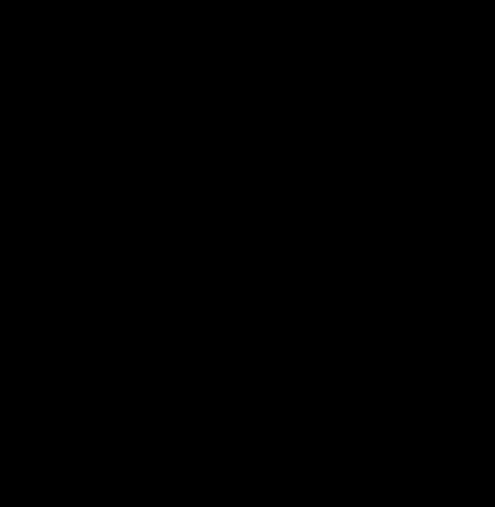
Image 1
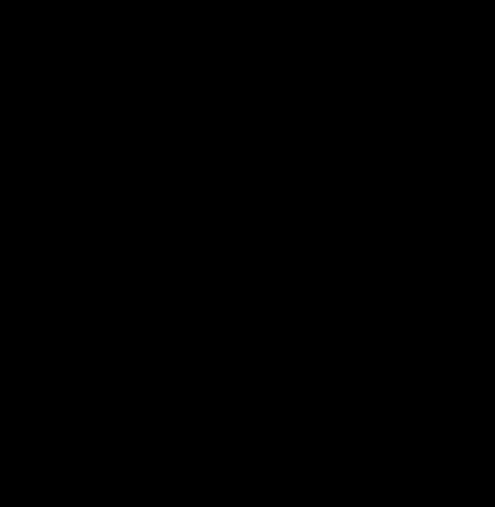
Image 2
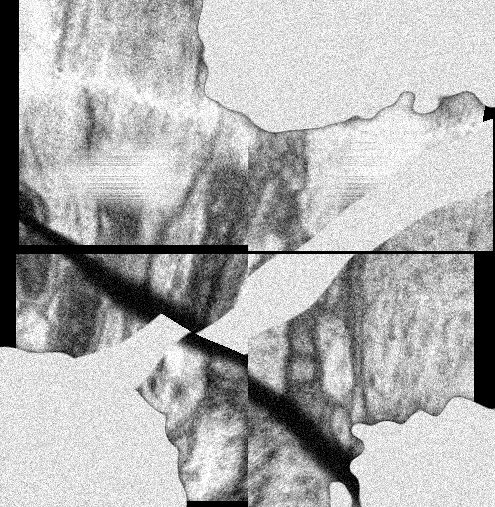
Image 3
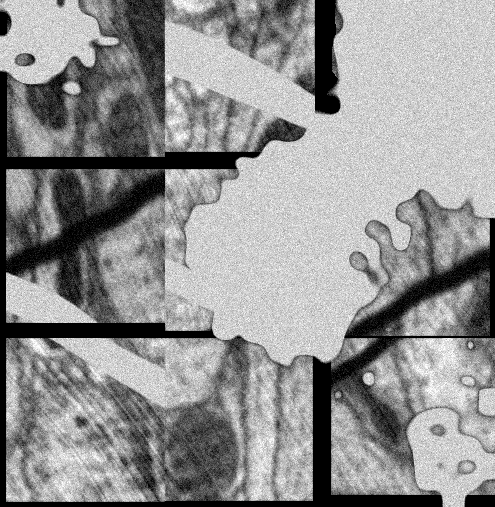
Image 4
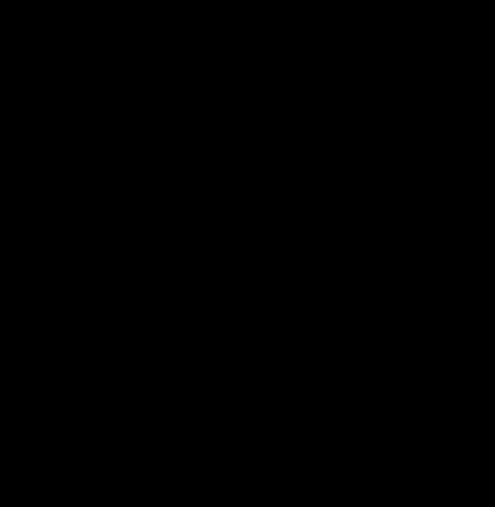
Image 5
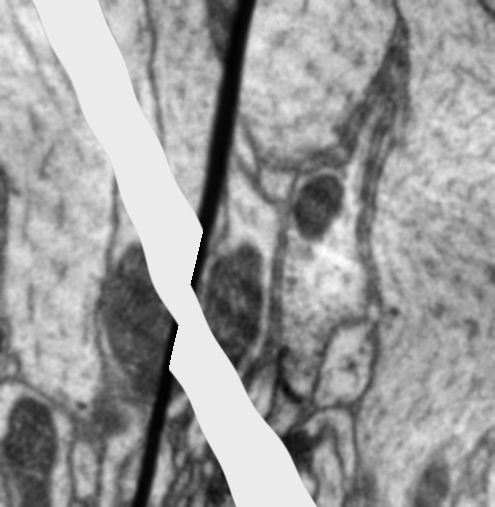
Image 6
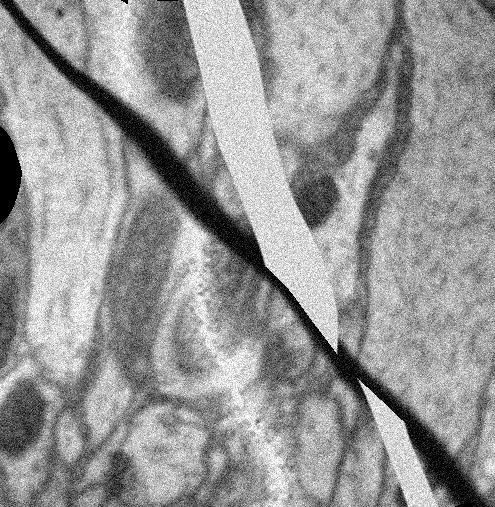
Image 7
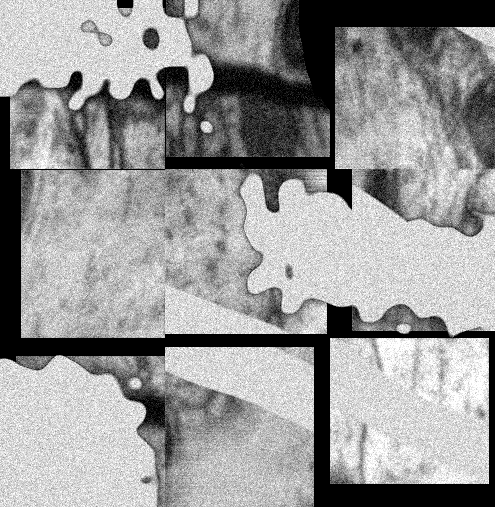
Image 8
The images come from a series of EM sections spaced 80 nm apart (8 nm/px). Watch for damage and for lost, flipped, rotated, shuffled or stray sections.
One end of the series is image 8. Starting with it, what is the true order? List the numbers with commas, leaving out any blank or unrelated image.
8, 6, 7, 3, 4

